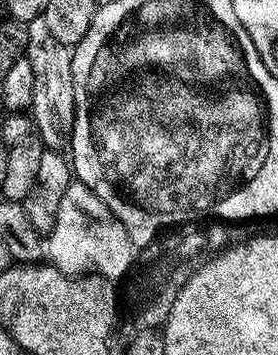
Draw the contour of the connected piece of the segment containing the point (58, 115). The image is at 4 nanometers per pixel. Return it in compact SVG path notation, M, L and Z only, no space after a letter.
M44 17L32 18L27 25L29 31L25 57L28 58L31 68L35 71L35 100L32 104L35 126L50 143L57 144L60 138L68 139L74 131L73 51L70 46L59 44L59 40L51 36L51 28L47 28Z

